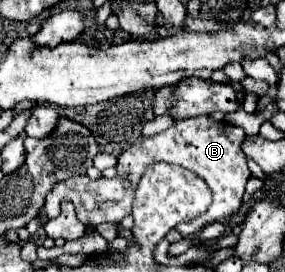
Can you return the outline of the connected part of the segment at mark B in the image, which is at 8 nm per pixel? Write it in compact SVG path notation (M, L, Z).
M206 115L194 117L194 119L180 119L174 123L174 127L170 127L158 135L138 137L134 141L134 145L130 145L118 157L116 177L112 177L112 179L100 177L96 181L88 179L88 175L70 177L56 183L53 187L54 193L62 195L60 197L62 201L67 199L74 203L78 219L86 227L98 227L102 223L120 223L126 215L130 215L132 195L134 195L136 185L138 185L142 173L146 171L146 167L152 163L158 163L158 161L176 163L176 165L182 165L182 167L194 171L196 175L200 175L214 191L214 201L212 201L208 213L204 213L202 217L198 217L194 221L188 221L188 223L182 223L176 227L184 237L188 237L188 235L198 233L202 227L206 227L214 221L228 219L242 205L244 187L246 187L246 181L250 179L246 155L240 149L244 137L246 137L244 129L234 127L230 123L218 123Z

